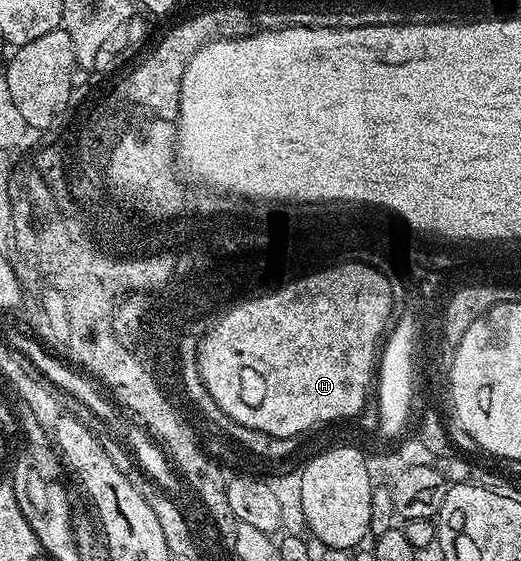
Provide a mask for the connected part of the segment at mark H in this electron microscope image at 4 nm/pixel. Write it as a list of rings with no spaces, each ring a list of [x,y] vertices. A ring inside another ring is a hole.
[[[343,268],[343,271],[327,272],[325,275],[307,279],[306,282],[298,283],[298,286],[279,291],[278,294],[262,301],[247,303],[238,311],[231,311],[227,319],[218,322],[210,328],[209,333],[203,335],[199,349],[198,378],[203,381],[207,390],[221,389],[221,395],[233,395],[233,405],[249,405],[243,409],[245,413],[239,413],[239,417],[232,418],[233,421],[254,431],[264,431],[274,439],[291,441],[294,440],[294,435],[299,435],[302,431],[317,426],[318,423],[331,423],[334,419],[352,418],[351,420],[354,420],[364,410],[363,402],[366,401],[367,394],[370,396],[373,391],[373,380],[377,375],[377,356],[380,354],[381,340],[384,338],[380,328],[383,326],[384,319],[393,315],[391,296],[393,296],[391,285],[384,283],[379,275],[374,275],[364,268]]]

